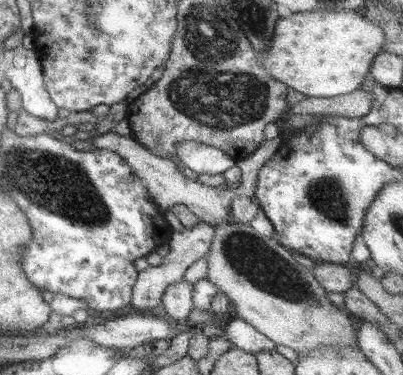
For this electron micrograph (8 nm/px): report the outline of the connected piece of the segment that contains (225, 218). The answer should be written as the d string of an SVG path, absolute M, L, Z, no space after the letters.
M107 132L97 136L93 140L93 145L99 149L108 149L119 154L127 165L133 170L148 191L148 197L154 202L157 208L165 211L172 205L186 205L201 222L212 226L228 223L231 220L230 205L233 199L238 196L236 186L209 187L197 180L190 180L181 174L176 163L170 158L162 158L153 155L146 147L143 147L132 136L119 135L115 132Z

